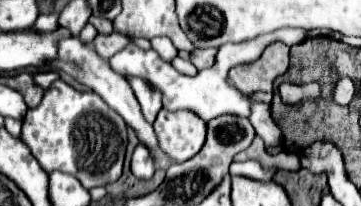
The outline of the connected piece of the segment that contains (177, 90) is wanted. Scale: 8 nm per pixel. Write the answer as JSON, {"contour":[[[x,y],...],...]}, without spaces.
{"contour":[[[283,28],[272,33],[260,35],[252,40],[244,41],[244,43],[226,43],[220,47],[218,57],[216,57],[216,65],[212,69],[204,69],[198,71],[196,77],[188,77],[178,73],[168,61],[160,59],[160,55],[156,51],[142,51],[138,49],[134,43],[128,43],[128,47],[124,47],[122,51],[118,51],[114,57],[108,59],[112,71],[116,71],[122,77],[140,77],[146,83],[150,83],[152,87],[156,87],[162,93],[162,107],[168,111],[180,111],[180,109],[188,109],[192,113],[196,113],[200,119],[214,119],[216,115],[224,115],[224,113],[234,113],[234,115],[250,115],[250,101],[262,101],[262,103],[270,103],[272,95],[264,95],[264,93],[254,93],[254,95],[242,95],[238,89],[230,87],[226,83],[228,77],[228,69],[232,65],[244,63],[244,61],[254,61],[258,59],[264,48],[269,44],[280,41],[288,45],[300,44],[304,41],[308,30],[296,28]]]}

